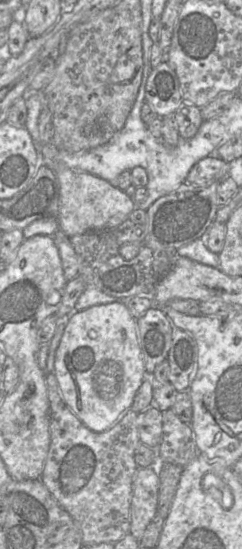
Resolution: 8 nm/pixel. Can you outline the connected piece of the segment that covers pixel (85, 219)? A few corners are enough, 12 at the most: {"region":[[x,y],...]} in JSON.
{"region":[[52,142],[41,162],[59,180],[57,222],[68,237],[114,229],[133,198],[68,167]]}

